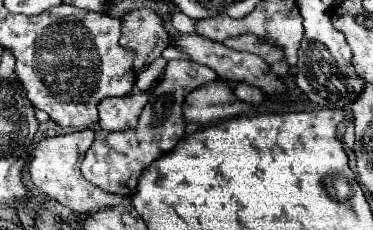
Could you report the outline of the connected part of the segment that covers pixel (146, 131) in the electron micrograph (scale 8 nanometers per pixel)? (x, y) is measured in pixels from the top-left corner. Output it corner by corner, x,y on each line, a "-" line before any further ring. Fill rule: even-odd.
168,61
164,67
164,79
150,95
148,105
140,113
136,127
128,131
102,131
98,123
88,125
88,129
94,131
96,139
86,151
86,157
82,161
84,179
108,193
118,193
122,197
134,195
140,173
160,155
172,151
172,147
176,147
176,143
184,137
186,129
186,119
182,115
184,97
190,91
216,79
218,75
206,65
198,65
194,61

